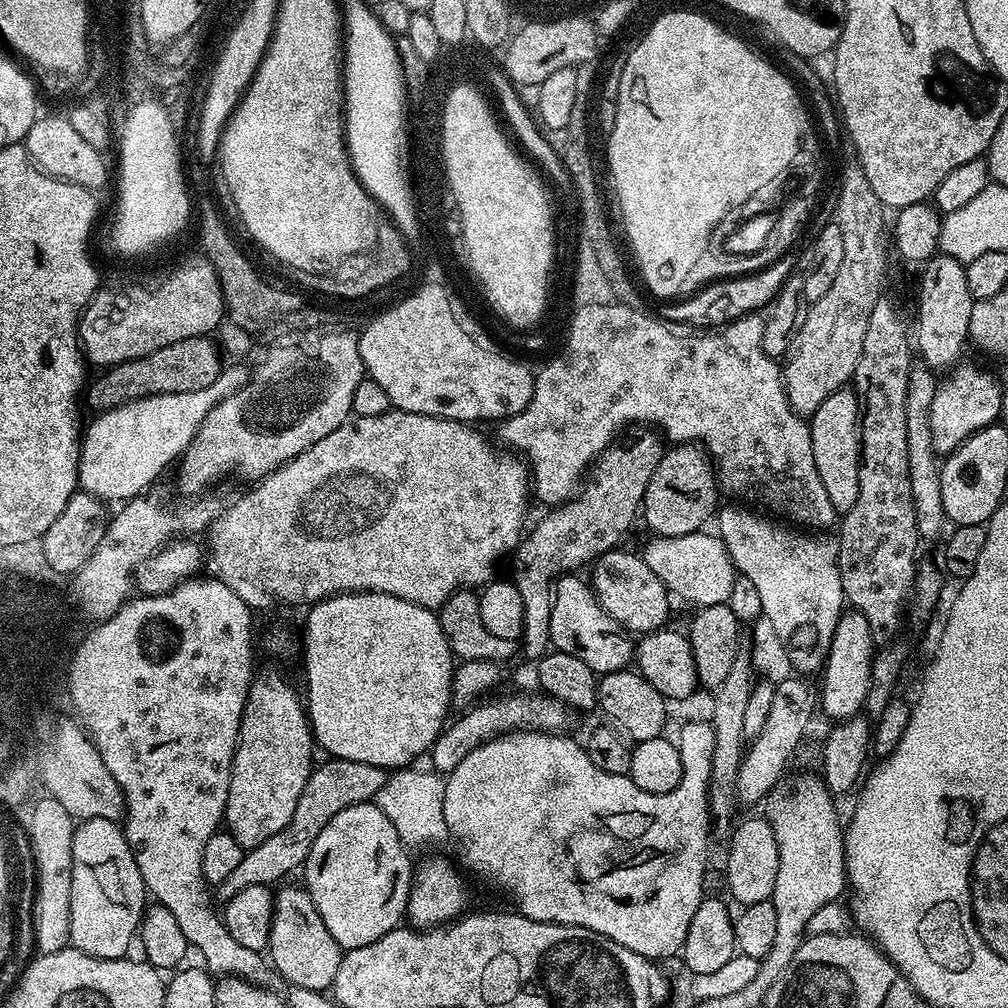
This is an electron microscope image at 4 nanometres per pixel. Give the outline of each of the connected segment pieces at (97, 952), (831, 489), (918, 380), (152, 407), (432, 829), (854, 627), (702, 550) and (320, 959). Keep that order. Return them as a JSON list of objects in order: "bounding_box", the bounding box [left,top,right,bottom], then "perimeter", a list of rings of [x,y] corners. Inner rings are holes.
[{"bounding_box":[68,818,146,960],"perimeter":[[[90,818],[89,820],[81,820],[77,823],[74,830],[74,838],[72,839],[72,877],[70,878],[70,930],[68,938],[71,947],[76,948],[79,952],[90,954],[94,958],[102,958],[103,960],[119,960],[129,955],[128,947],[134,944],[138,936],[138,929],[141,920],[144,919],[146,911],[146,889],[142,882],[142,874],[138,870],[138,862],[134,862],[134,854],[130,850],[128,840],[124,837],[123,827],[117,821],[107,820],[106,818]]]},{"bounding_box":[810,387,860,514],"perimeter":[[[851,387],[839,388],[810,417],[814,466],[818,466],[818,478],[830,497],[837,514],[843,514],[854,506],[858,498],[858,470],[860,469],[860,414],[859,399]]]},{"bounding_box":[906,362,946,542],"perimeter":[[[923,362],[913,363],[906,390],[906,458],[910,462],[910,494],[916,507],[916,525],[920,539],[924,542],[934,539],[940,531],[943,533],[944,524],[946,525],[940,485],[942,464],[934,450],[930,434],[930,402],[934,400],[937,383],[938,378],[933,369]]]},{"bounding_box":[79,392,216,502],"perimeter":[[[174,392],[143,396],[99,413],[82,436],[79,487],[101,502],[123,502],[145,495],[168,463],[183,457],[216,402],[212,394]]]},{"bounding_box":[374,766,449,850],"perimeter":[[[409,766],[393,771],[374,799],[382,814],[390,818],[394,830],[398,830],[398,838],[402,838],[404,847],[409,850],[424,848],[427,844],[449,839],[446,818],[442,814],[444,780],[435,771],[423,772],[416,767],[420,766]]]},{"bounding_box":[818,610,874,722],"perimeter":[[[851,610],[841,612],[834,630],[827,641],[828,661],[823,661],[824,681],[818,684],[818,708],[829,716],[829,721],[839,722],[857,715],[864,708],[864,699],[868,697],[868,688],[872,684],[872,658],[874,641],[870,622],[863,614]]]},{"bounding_box":[642,530,738,608],"perimeter":[[[708,530],[682,534],[681,536],[657,536],[649,539],[649,544],[642,549],[642,555],[646,566],[654,570],[654,574],[663,582],[673,597],[681,596],[684,600],[689,600],[692,606],[705,608],[711,604],[726,604],[730,598],[730,590],[734,590],[734,582],[738,575],[732,567],[732,559],[726,550],[724,541],[719,535],[708,533]]]},{"bounding_box":[266,886,342,993],"perimeter":[[[303,886],[284,888],[275,893],[272,929],[268,935],[266,952],[271,967],[275,971],[277,968],[281,978],[289,980],[287,983],[291,987],[322,993],[331,989],[342,955],[340,944],[334,942],[330,930],[326,930],[326,922],[322,922],[314,902],[308,897],[307,888]]]}]

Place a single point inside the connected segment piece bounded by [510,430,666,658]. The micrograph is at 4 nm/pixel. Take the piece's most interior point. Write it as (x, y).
(611, 497)

